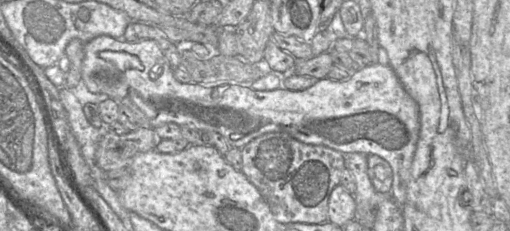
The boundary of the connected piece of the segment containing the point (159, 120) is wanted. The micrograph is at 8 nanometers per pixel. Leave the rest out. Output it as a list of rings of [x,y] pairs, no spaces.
[[[102,35],[85,44],[84,54],[81,70],[82,84],[95,95],[107,96],[119,105],[129,107],[150,123],[150,128],[156,128],[165,123],[175,123],[179,126],[188,125],[201,131],[214,131],[222,135],[231,148],[242,148],[266,133],[281,132],[300,142],[323,145],[343,154],[378,155],[386,160],[392,169],[393,180],[389,194],[398,205],[403,206],[405,203],[420,133],[419,105],[405,90],[388,63],[368,64],[354,72],[350,78],[342,81],[318,79],[313,86],[301,91],[285,88],[255,91],[236,85],[217,87],[216,83],[203,85],[180,83],[175,79],[173,68],[154,40],[128,43],[125,40]]]

